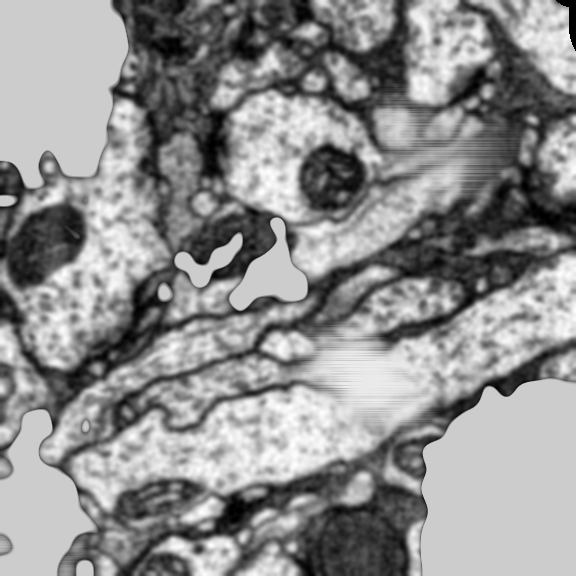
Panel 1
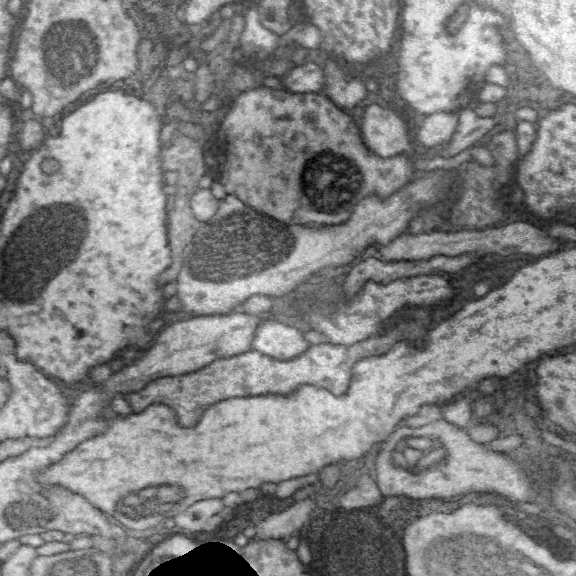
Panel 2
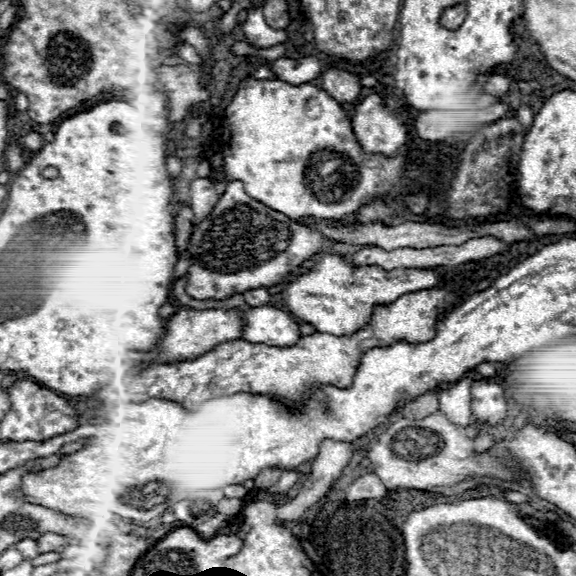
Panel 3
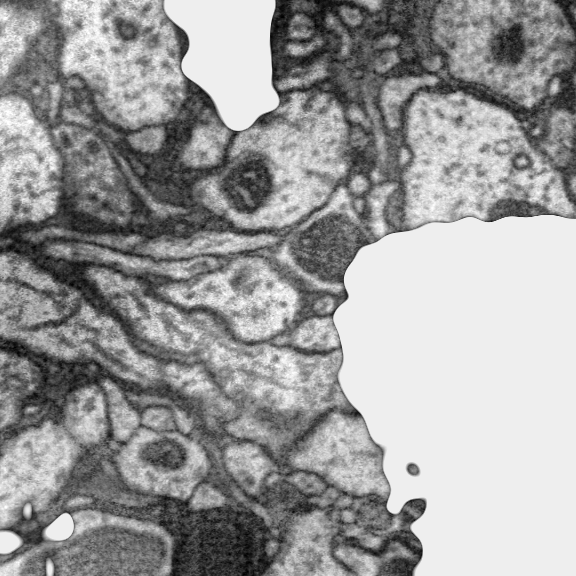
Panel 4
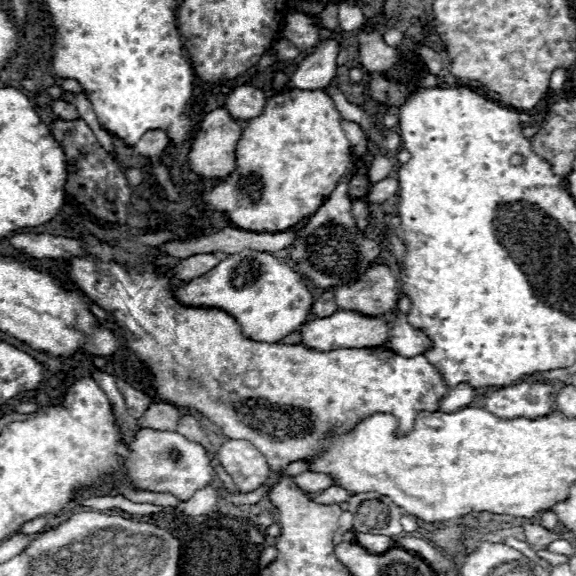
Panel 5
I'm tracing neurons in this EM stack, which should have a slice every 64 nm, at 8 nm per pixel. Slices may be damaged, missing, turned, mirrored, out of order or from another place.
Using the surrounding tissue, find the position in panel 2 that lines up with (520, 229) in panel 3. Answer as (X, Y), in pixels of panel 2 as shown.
(518, 238)

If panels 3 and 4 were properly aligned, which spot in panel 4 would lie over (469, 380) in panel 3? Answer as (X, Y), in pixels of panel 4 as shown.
(108, 389)

